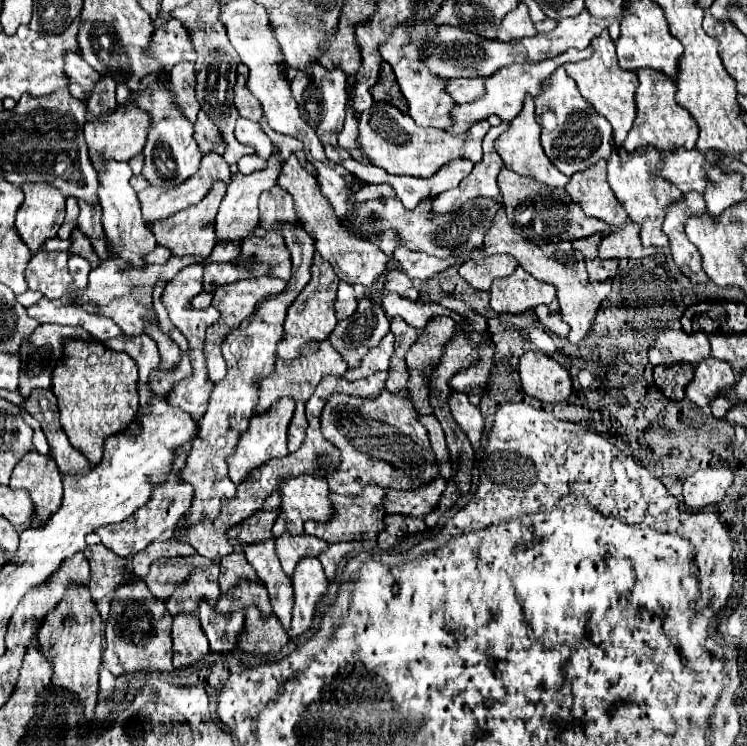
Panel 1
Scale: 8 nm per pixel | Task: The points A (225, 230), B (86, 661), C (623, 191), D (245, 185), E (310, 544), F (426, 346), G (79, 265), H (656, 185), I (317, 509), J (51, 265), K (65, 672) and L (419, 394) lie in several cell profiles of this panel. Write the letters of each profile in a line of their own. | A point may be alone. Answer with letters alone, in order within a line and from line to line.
A D
B K
C H
E
F L
G
I
J

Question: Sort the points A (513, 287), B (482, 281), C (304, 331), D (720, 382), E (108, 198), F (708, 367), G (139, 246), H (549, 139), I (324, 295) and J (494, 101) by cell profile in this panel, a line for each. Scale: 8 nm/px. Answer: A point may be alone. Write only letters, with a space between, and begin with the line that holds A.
A
B
C I
D F
E G
H
J

